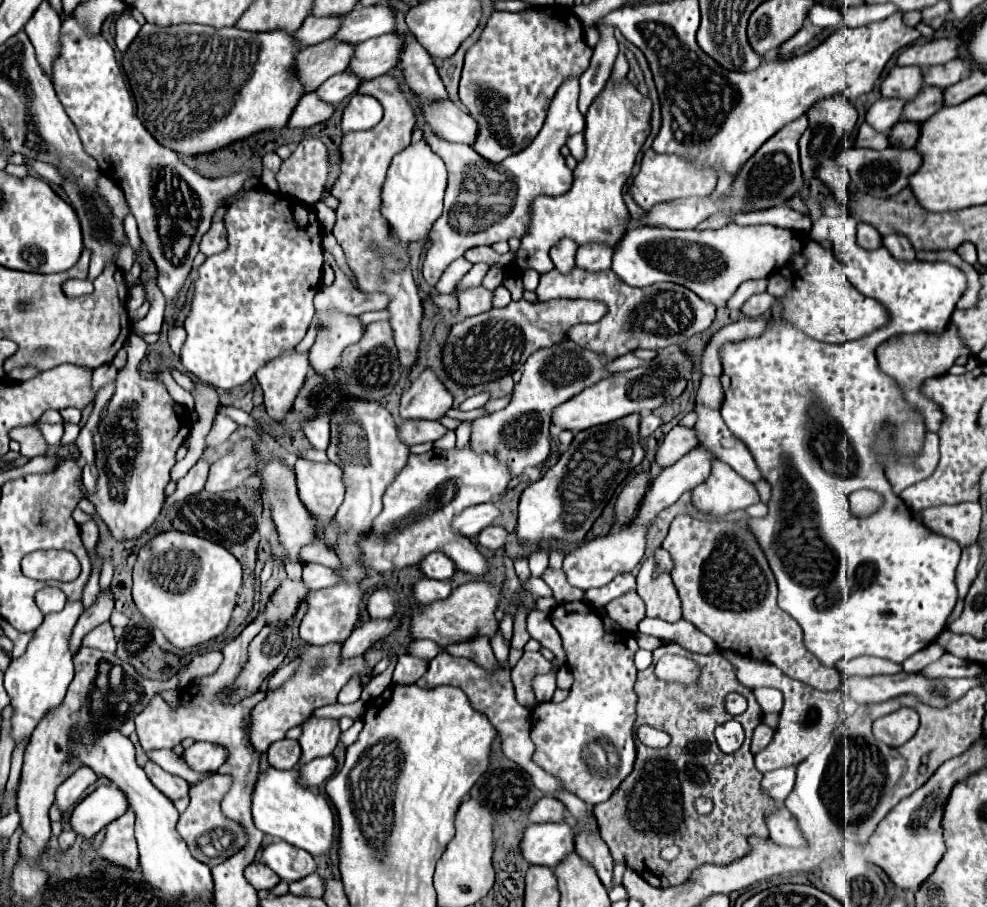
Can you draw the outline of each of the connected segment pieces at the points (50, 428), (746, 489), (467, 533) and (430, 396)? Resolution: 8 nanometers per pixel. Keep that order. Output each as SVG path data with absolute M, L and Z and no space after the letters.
M38 425L40 429L42 429L42 435L44 435L44 439L46 439L46 443L48 445L58 445L60 443L60 439L62 439L62 435L64 435L64 431L62 431L62 425Z
M712 461L712 471L708 481L700 483L692 491L692 505L706 515L724 517L738 509L758 503L758 491L752 483L744 481L734 469L722 461Z
M480 503L480 505L468 507L468 509L460 511L460 513L452 519L452 531L456 531L456 533L472 539L472 537L476 537L484 527L492 525L498 515L500 515L500 511L498 511L492 503Z
M426 367L420 377L402 393L400 417L402 419L438 419L452 407L452 393L444 383Z

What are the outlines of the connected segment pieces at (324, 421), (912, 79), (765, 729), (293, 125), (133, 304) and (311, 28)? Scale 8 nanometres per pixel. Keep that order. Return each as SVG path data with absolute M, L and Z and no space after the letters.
M312 417L312 421L306 421L302 429L304 429L308 441L310 441L316 449L326 451L328 441L330 441L330 425L328 425L328 417Z
M894 67L880 85L880 93L886 99L912 101L922 89L922 69L920 67Z
M761 722L760 725L756 727L756 731L754 731L750 751L752 751L754 755L756 755L756 753L760 753L760 751L762 751L762 749L772 741L772 737L774 737L774 729Z
M308 93L298 101L296 109L292 111L292 117L288 119L288 127L290 129L306 129L306 127L312 127L316 123L330 119L332 113L334 113L332 105L320 101L316 97L316 93Z
M138 283L136 287L132 287L128 291L128 301L126 301L126 309L130 313L130 317L134 315L134 311L144 303L144 287Z
M306 17L302 27L294 33L298 47L310 47L330 39L342 23L342 17Z

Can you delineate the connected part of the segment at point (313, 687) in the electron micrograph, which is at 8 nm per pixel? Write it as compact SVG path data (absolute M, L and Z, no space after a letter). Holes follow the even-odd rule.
M330 643L324 647L310 647L310 645L300 645L298 647L298 659L300 665L296 669L296 673L280 687L280 689L270 689L264 697L264 701L260 701L252 713L250 713L250 727L248 727L248 737L250 743L254 747L254 751L258 751L260 755L266 753L266 749L278 741L284 739L286 731L300 725L300 721L304 717L308 717L314 709L336 703L336 697L340 693L340 689L350 681L350 677L354 673L360 675L362 685L366 685L372 679L372 673L366 673L366 661L364 657L354 657L354 659L340 659L340 649L342 645L338 643ZM322 665L320 671L314 671L314 667Z

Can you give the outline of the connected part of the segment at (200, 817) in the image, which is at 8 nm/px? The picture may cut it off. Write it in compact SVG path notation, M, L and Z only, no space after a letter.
M214 773L208 779L200 781L196 787L192 787L190 789L190 805L180 815L178 825L176 825L180 837L190 847L192 855L198 861L202 861L202 863L206 863L210 867L220 865L222 861L226 861L228 857L238 853L246 845L246 841L248 841L244 829L240 825L236 825L232 819L224 817L222 811L220 811L220 801L226 795L226 791L230 789L230 783L232 783L232 779L228 775Z

